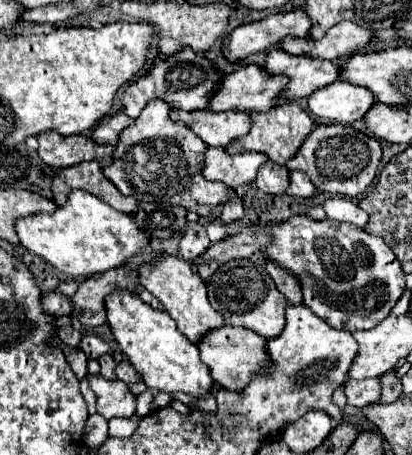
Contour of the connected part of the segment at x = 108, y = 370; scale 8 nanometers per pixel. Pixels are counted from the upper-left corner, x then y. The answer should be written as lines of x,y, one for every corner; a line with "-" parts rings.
110,353
102,355
102,357
98,359
98,363
100,363
100,373
102,373
102,377
106,377
106,379
116,379
116,373
114,373
116,361
114,361
114,357
112,357

